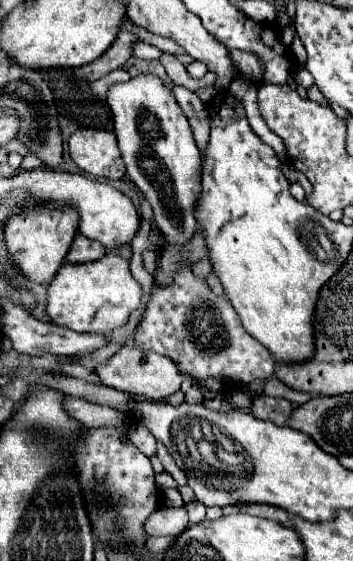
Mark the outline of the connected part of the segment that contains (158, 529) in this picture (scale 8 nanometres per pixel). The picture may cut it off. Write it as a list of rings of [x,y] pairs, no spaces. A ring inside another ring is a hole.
[[[161,506],[155,514],[151,514],[145,522],[145,536],[169,536],[175,538],[181,530],[185,530],[189,524],[185,506],[181,510],[169,510]]]

